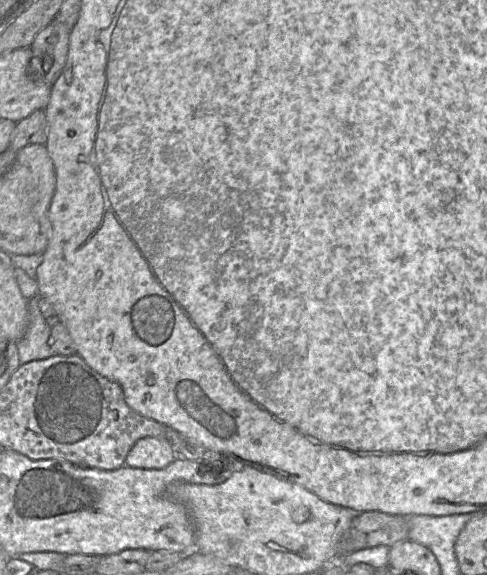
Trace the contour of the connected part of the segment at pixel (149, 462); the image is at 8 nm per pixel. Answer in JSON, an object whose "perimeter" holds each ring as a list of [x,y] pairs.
{"perimeter":[[[147,437],[140,439],[128,453],[125,466],[139,469],[163,469],[178,456],[167,439]]]}

